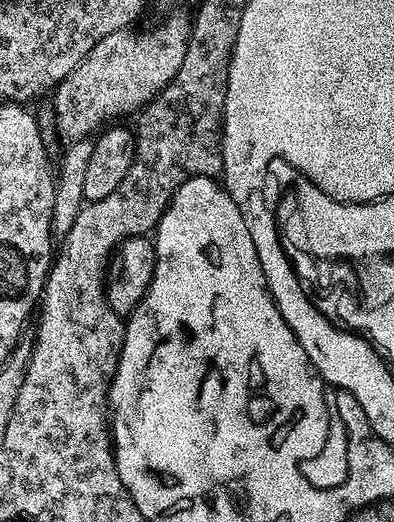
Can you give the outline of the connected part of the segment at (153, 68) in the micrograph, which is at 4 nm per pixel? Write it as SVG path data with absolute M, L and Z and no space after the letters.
M171 16L144 36L138 36L135 30L124 30L101 38L101 42L97 42L97 46L93 46L84 60L54 89L55 128L63 142L86 140L111 122L106 120L146 108L177 70L181 70L190 37L191 20Z

